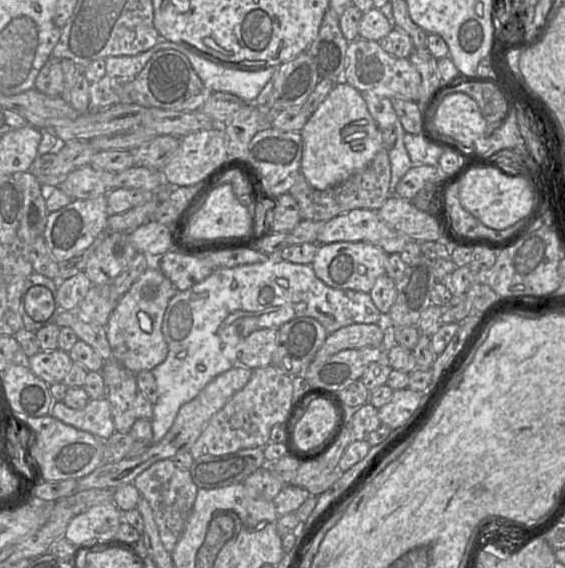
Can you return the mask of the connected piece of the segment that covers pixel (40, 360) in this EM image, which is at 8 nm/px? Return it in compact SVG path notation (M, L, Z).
M61 349L40 351L27 358L28 368L47 385L61 383L73 361L68 352Z

